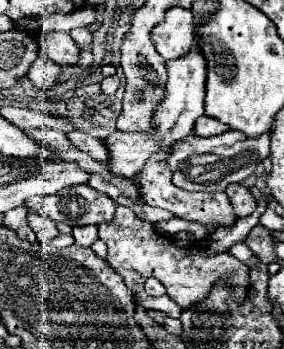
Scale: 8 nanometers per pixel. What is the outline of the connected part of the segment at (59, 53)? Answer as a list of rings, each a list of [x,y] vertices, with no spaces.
[[[46,33],[44,35],[46,55],[58,65],[74,65],[78,63],[78,47],[68,33]]]

